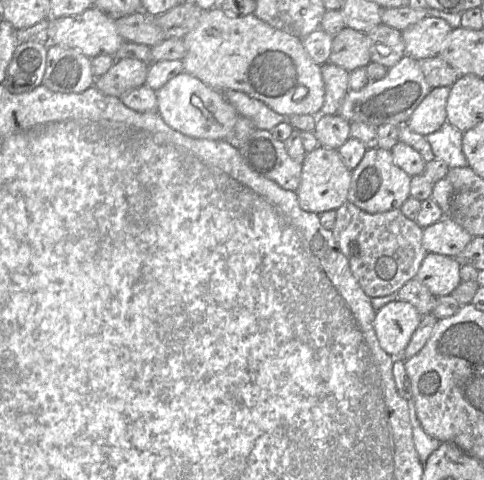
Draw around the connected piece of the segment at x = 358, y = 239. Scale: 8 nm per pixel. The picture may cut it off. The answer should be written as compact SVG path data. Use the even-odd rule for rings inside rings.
M346 201L336 210L332 234L341 252L349 261L353 276L369 298L383 297L396 293L409 280L414 279L427 254L422 244L423 228L416 220L410 220L399 209L380 213L368 213Z

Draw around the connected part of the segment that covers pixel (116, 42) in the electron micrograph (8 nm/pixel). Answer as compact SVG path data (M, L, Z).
M96 7L88 8L77 15L64 16L61 18L50 17L48 36L49 44L75 49L89 58L101 54L114 56L125 41L117 30L115 17Z

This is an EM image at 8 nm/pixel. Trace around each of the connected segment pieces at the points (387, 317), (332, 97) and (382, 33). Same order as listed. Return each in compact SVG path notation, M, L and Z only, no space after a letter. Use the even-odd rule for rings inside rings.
M395 300L381 307L374 318L374 330L381 348L401 358L422 315L406 301Z
M330 62L321 65L325 85L324 103L319 115L335 115L349 89L349 72Z
M380 24L367 34L372 62L389 69L405 56L405 45L401 31Z

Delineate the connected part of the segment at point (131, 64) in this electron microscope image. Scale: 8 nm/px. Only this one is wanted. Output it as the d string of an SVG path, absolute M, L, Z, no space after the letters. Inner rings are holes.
M133 58L116 60L105 74L95 78L94 86L104 94L121 97L145 84L149 64Z

